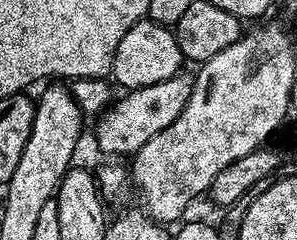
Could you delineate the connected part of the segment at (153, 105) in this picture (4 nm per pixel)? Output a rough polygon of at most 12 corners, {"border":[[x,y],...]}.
{"border":[[194,78],[136,87],[98,116],[107,157],[134,156],[185,109]]}

